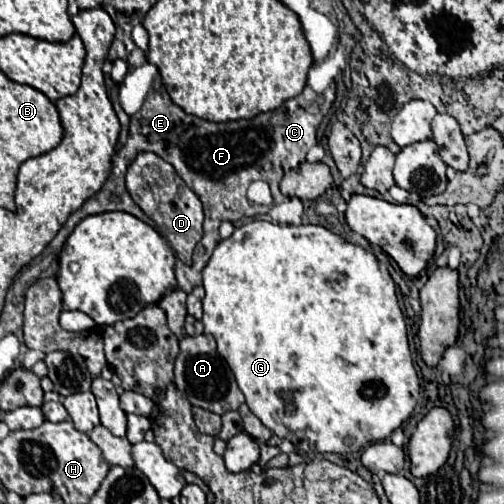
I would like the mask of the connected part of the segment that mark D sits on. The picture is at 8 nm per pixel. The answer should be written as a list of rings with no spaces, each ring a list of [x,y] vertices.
[[[152,152],[138,154],[136,160],[128,166],[126,188],[132,196],[132,200],[144,210],[144,214],[156,222],[160,234],[170,242],[170,246],[178,254],[178,258],[182,262],[190,264],[192,250],[202,238],[204,212],[202,212],[202,202],[176,174],[172,164],[168,164],[166,160],[162,160],[160,156],[152,154]]]

